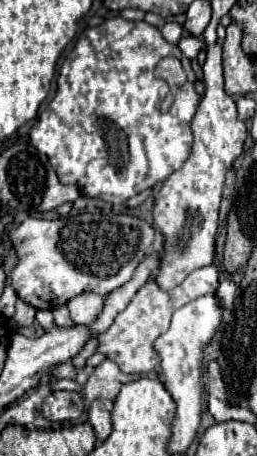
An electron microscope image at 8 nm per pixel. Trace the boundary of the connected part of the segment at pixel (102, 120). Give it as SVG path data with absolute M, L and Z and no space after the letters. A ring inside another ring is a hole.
M114 17L98 27L88 27L76 39L74 49L64 59L58 83L60 87L52 103L38 117L38 123L30 131L30 141L40 153L48 155L48 161L52 163L60 183L74 185L82 195L88 197L104 199L108 203L124 203L136 193L162 183L172 171L182 167L184 159L188 159L193 144L192 115L196 115L196 107L200 105L200 95L194 89L196 75L190 67L190 59L186 59L176 45L166 43L156 27L144 21L126 21L124 17ZM118 53L126 53L124 61L116 59ZM168 55L182 61L188 81L176 91L172 107L164 111L162 101L170 93L170 85L166 81L154 79L152 71L156 63ZM118 133L124 133L124 141L118 141Z

